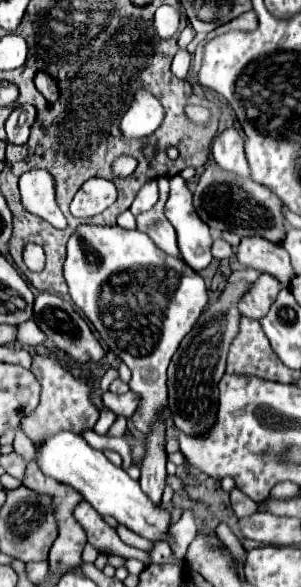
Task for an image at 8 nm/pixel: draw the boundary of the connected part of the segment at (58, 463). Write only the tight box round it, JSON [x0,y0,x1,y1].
[38,432,170,542]

